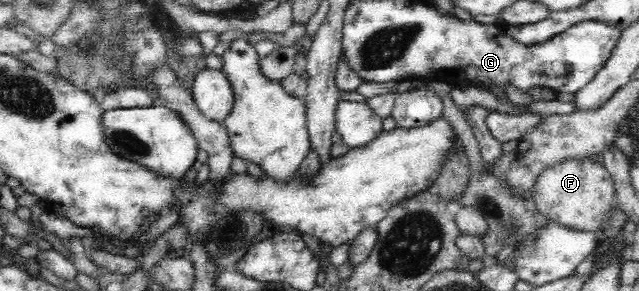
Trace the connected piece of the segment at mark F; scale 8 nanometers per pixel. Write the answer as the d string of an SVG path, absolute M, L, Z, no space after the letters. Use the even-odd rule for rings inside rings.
M569 158L554 166L544 168L532 190L533 200L541 215L552 222L572 230L586 230L599 234L604 229L605 218L617 202L617 193L611 174L601 163L591 163L587 158Z

